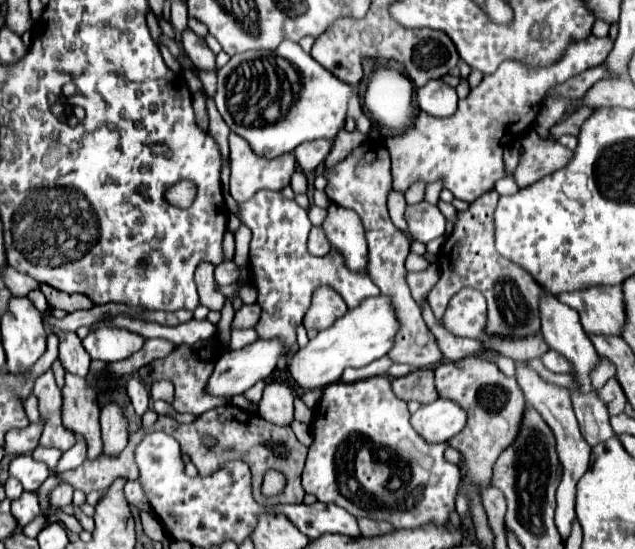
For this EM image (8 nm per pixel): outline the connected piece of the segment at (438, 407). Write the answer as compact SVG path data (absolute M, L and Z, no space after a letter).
M437 399L429 405L423 405L417 413L411 415L411 425L425 437L429 443L447 443L465 427L465 411L447 399Z

